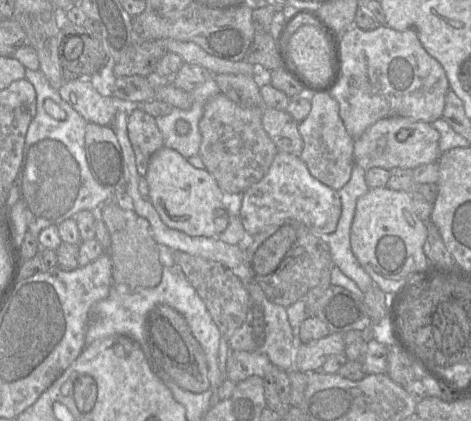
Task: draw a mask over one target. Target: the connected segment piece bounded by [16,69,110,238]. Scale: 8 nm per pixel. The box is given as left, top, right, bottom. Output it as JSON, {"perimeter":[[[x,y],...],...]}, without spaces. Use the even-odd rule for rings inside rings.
{"perimeter":[[[26,69],[25,79],[35,89],[37,111],[27,130],[16,185],[25,210],[27,231],[37,238],[43,229],[58,226],[80,211],[95,209],[110,197],[110,192],[94,179],[89,170],[85,151],[85,128],[88,122],[61,98],[58,90],[49,84],[40,70]]]}

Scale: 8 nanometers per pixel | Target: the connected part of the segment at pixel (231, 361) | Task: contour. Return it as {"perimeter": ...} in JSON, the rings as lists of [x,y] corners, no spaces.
{"perimeter":[[[240,350],[232,351],[226,361],[227,376],[235,383],[251,376],[263,378],[272,367],[267,355]]]}

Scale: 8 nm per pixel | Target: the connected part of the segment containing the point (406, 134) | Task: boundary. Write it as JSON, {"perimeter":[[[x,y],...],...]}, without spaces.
{"perimeter":[[[406,117],[383,118],[368,127],[354,139],[354,165],[368,170],[380,167],[414,169],[417,166],[435,163],[442,153],[439,149],[439,132],[429,123]]]}

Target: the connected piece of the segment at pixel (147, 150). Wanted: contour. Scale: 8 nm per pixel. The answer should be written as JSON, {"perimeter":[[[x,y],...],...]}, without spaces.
{"perimeter":[[[136,108],[128,114],[127,130],[135,153],[139,175],[145,176],[151,157],[164,146],[164,139],[155,118]]]}

